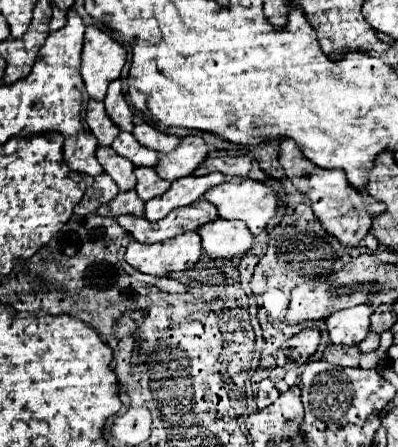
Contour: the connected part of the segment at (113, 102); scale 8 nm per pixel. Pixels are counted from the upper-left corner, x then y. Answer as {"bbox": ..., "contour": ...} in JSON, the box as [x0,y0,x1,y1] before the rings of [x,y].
{"bbox":[106,80,134,132],"contour":[[[114,80],[108,88],[108,94],[106,94],[106,112],[110,116],[110,120],[124,132],[132,132],[134,124],[132,124],[132,110],[122,94],[122,86],[120,86],[120,80]]]}

